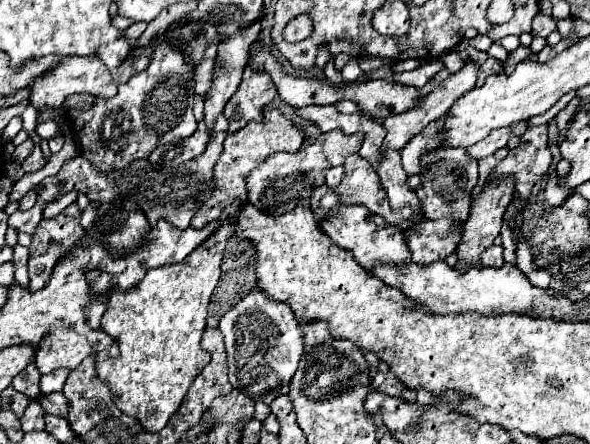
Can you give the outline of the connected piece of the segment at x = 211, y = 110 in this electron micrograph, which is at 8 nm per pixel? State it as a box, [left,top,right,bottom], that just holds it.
[204,18,262,134]

